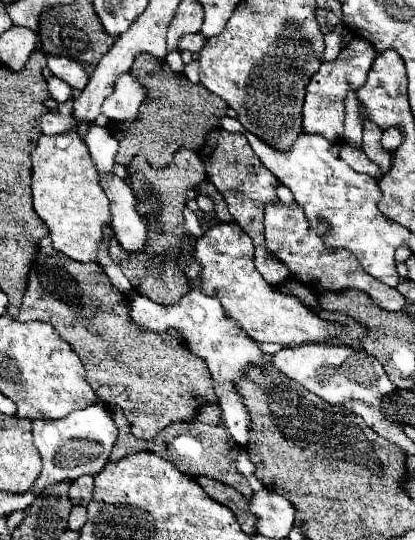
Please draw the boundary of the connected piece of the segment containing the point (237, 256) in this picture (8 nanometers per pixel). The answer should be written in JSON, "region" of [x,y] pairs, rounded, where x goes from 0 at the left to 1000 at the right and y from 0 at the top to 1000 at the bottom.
{"region":[[[520,415],[470,446],[472,481],[484,489],[484,537],[496,548],[530,552],[545,585],[564,589],[612,633],[665,633],[684,641],[723,641],[733,633],[790,633],[819,622],[834,600],[781,593],[737,570],[713,548],[670,541],[646,530],[612,496],[612,452],[602,437],[569,415]]]}

